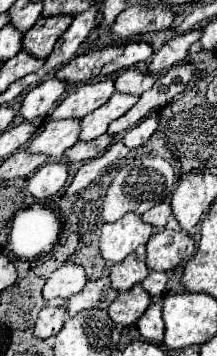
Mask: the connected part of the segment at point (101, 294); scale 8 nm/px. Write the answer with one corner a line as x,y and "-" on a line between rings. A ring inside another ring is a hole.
108,278
88,280
82,292
74,294
68,300
68,314
78,314
86,308
108,308
108,304
118,296
118,292
110,286

